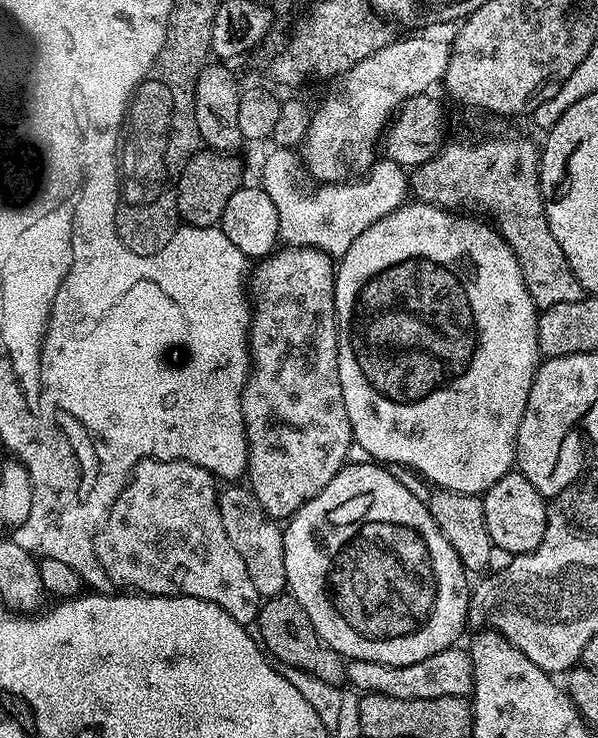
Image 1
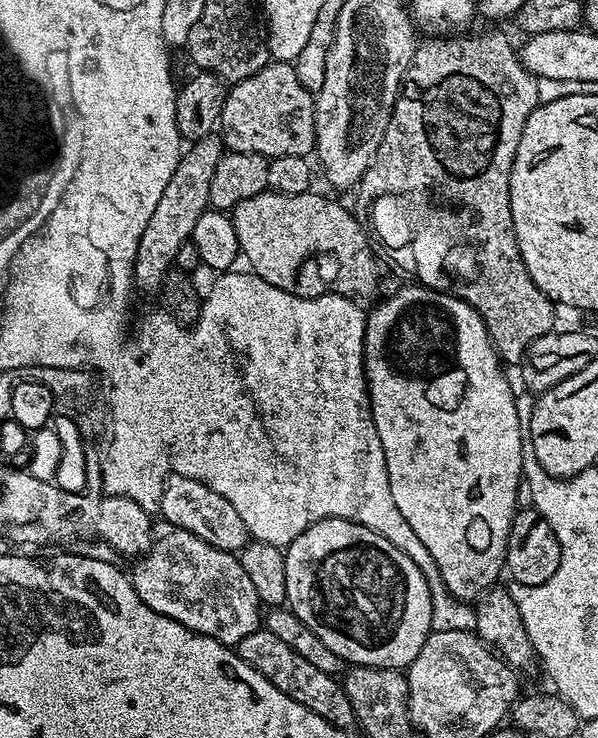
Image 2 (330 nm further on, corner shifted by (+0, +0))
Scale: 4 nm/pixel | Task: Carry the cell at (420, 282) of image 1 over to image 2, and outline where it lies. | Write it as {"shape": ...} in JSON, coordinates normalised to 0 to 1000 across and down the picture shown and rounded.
{"shape":[[[682,385],[677,390],[669,390],[664,396],[656,396],[624,423],[617,421],[612,428],[609,440],[609,514],[615,516],[615,542],[622,546],[622,565],[625,566],[625,577],[632,583],[632,599],[639,599],[639,610],[645,621],[645,642],[652,648],[652,669],[659,669],[659,682],[666,684],[666,691],[672,695],[672,702],[679,702],[679,707],[686,707],[692,724],[699,724],[699,729],[712,740],[712,745],[719,745],[719,752],[726,756],[726,762],[732,762],[732,772],[739,772],[739,783],[746,789],[746,794],[753,799],[753,805],[771,816],[789,816],[809,806],[818,797],[831,790],[829,786],[846,770],[846,755],[849,751],[849,730],[853,729],[853,713],[866,692],[866,682],[863,683],[863,671],[873,667],[873,646],[876,644],[876,619],[880,617],[880,585],[873,579],[873,572],[866,566],[866,556],[863,554],[865,533],[856,531],[856,520],[849,516],[844,495],[839,492],[829,472],[823,466],[823,459],[816,455],[813,442],[806,436],[806,431],[794,423],[778,407],[768,401],[749,396],[727,396],[722,390],[707,390],[702,385]]]}

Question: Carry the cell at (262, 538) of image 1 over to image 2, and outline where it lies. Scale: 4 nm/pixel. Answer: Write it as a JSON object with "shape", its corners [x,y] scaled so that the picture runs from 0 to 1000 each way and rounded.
{"shape":[[[283,645],[274,654],[271,675],[268,676],[266,698],[276,705],[283,705],[291,713],[304,713],[304,718],[318,718],[331,729],[351,734],[373,748],[400,751],[416,734],[416,724],[411,718],[411,707],[405,707],[405,701],[371,669],[358,669],[351,659],[338,659],[324,648],[309,645]]]}

